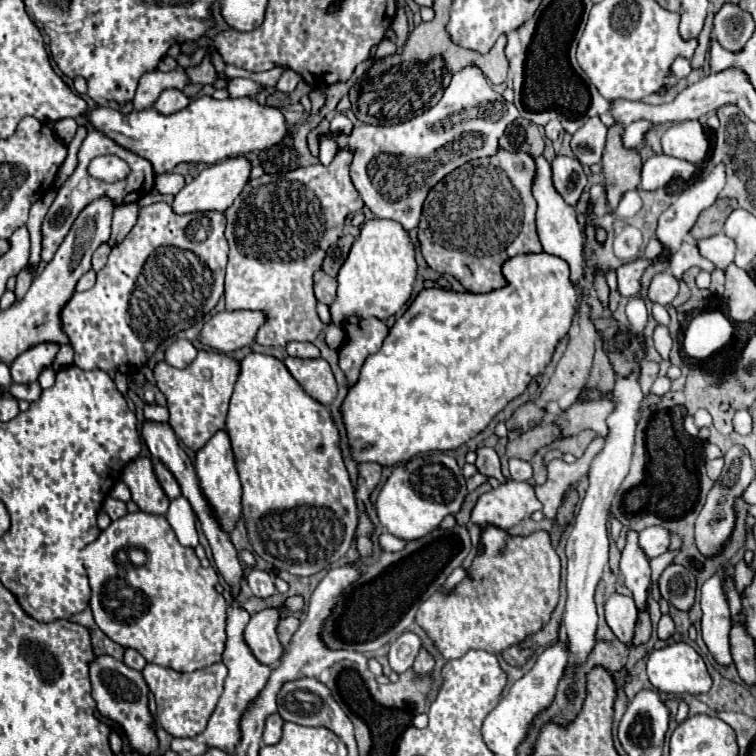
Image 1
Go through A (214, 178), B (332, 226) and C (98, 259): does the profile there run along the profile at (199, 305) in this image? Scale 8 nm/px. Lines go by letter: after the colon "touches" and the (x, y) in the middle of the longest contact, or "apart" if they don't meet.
A: touches (194, 211)
B: touches (228, 252)
C: touches (106, 260)

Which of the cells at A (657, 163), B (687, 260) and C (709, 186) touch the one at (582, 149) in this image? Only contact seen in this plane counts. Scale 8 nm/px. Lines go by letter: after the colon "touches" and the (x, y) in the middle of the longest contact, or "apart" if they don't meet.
A: apart
B: apart
C: apart

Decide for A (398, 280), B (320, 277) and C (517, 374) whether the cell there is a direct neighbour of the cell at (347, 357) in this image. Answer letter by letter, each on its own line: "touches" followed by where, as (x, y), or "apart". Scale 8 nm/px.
A: touches (362, 317)
B: apart
C: touches (367, 357)

